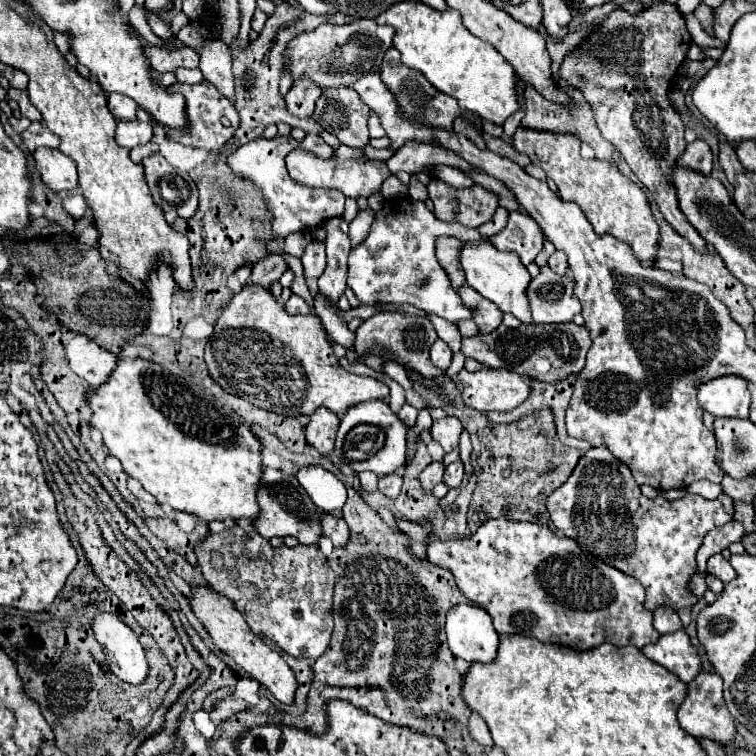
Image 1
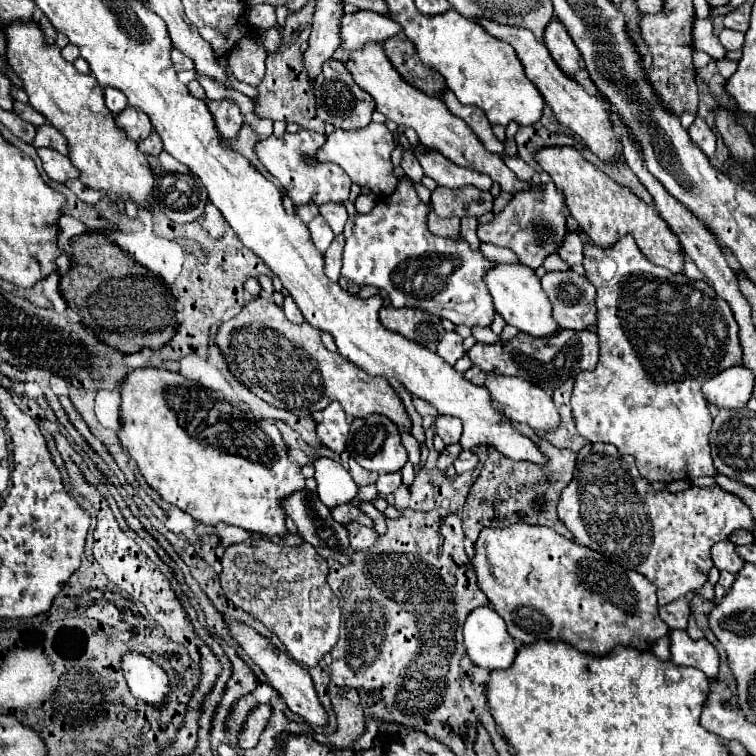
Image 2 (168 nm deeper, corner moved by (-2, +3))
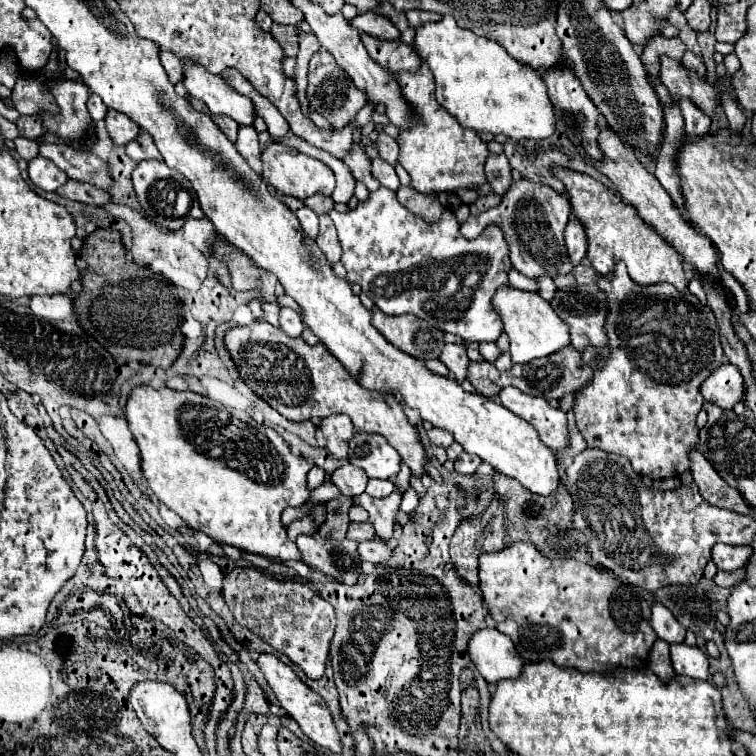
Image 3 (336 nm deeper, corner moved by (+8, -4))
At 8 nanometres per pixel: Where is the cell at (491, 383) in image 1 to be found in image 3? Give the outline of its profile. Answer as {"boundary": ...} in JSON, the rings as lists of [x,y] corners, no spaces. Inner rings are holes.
{"boundary":[[[514,387],[502,389],[500,401],[506,409],[516,413],[520,419],[526,419],[528,423],[532,423],[538,429],[542,441],[550,449],[562,451],[568,447],[568,421],[562,409],[552,407],[542,397],[526,395]]]}

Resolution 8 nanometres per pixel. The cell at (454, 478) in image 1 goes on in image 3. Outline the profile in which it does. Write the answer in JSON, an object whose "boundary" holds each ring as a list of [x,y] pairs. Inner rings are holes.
{"boundary":[[[462,453],[462,455],[454,461],[454,469],[456,469],[458,473],[462,473],[462,475],[472,475],[472,473],[476,473],[476,469],[478,469],[480,463],[482,463],[480,457],[474,457],[474,455],[470,455],[470,453]]]}

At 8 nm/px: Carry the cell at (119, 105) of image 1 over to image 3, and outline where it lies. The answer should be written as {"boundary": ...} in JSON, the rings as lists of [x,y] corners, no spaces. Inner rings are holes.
{"boundary":[[[92,93],[90,99],[88,99],[88,111],[90,111],[92,121],[102,121],[106,117],[106,113],[108,113],[108,107],[104,105],[104,101],[98,95]]]}

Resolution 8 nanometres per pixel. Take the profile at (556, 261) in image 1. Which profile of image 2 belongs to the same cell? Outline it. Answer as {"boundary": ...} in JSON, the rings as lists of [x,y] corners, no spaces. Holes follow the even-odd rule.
{"boundary":[[[576,232],[568,234],[558,250],[558,256],[568,264],[568,266],[576,266],[582,262],[582,240]]]}

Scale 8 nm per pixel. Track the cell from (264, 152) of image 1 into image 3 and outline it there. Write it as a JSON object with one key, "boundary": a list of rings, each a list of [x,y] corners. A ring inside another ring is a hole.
{"boundary":[[[270,143],[264,151],[262,151],[262,163],[264,163],[264,179],[268,179],[268,183],[284,193],[284,195],[294,195],[298,199],[306,199],[314,193],[324,193],[324,195],[332,195],[334,191],[334,173],[318,159],[308,157],[304,153],[298,153],[282,143]]]}

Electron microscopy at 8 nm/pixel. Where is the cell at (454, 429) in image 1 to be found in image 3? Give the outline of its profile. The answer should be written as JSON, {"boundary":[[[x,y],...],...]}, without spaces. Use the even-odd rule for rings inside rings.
{"boundary":[[[436,427],[428,431],[428,437],[430,437],[430,441],[432,441],[434,445],[438,445],[438,447],[450,447],[450,445],[454,443],[454,435],[450,435],[448,431],[436,429]]]}

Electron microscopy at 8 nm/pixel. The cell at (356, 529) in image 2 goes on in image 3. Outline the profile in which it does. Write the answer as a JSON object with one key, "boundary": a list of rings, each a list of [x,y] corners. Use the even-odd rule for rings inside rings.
{"boundary":[[[362,541],[358,545],[358,553],[364,561],[368,561],[372,565],[378,565],[378,563],[384,563],[384,561],[390,559],[392,549],[388,549],[382,541]]]}

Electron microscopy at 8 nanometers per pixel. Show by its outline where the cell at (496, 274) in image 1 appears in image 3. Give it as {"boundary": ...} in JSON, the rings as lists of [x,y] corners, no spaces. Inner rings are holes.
{"boundary":[[[502,287],[494,295],[494,309],[504,321],[504,331],[510,337],[510,355],[514,363],[528,363],[538,357],[546,357],[564,349],[570,343],[568,325],[554,313],[552,305],[536,293],[518,291],[514,287]]]}

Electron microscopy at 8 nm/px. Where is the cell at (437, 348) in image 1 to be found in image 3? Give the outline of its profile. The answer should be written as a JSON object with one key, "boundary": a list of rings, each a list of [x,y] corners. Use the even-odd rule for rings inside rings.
{"boundary":[[[444,345],[444,351],[440,355],[440,361],[450,369],[450,373],[456,377],[458,383],[466,379],[466,371],[470,365],[470,359],[466,355],[466,347],[462,345]]]}

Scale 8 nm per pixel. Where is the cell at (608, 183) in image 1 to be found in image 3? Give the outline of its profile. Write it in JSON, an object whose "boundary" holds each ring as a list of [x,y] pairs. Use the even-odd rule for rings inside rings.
{"boundary":[[[554,167],[556,177],[566,185],[572,213],[582,221],[584,231],[588,235],[588,259],[598,275],[610,275],[618,261],[624,261],[628,267],[628,275],[638,285],[654,285],[654,283],[670,283],[678,291],[686,291],[688,279],[682,267],[680,255],[666,243],[654,229],[642,223],[636,209],[628,205],[620,195],[612,193],[604,183],[592,179],[590,175],[576,173],[570,169]]]}

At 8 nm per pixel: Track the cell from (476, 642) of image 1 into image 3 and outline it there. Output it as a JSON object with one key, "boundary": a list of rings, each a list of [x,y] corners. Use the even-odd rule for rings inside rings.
{"boundary":[[[498,629],[476,631],[468,651],[478,671],[492,685],[502,679],[516,679],[522,673],[524,659],[514,649],[512,639]]]}

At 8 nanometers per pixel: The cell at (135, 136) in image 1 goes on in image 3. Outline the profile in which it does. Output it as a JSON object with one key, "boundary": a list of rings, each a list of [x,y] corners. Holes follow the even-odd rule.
{"boundary":[[[112,109],[106,113],[104,123],[106,123],[106,129],[108,129],[108,133],[110,133],[110,137],[116,145],[126,145],[140,131],[140,127],[132,119],[128,119],[126,115],[122,115],[118,111],[112,111]]]}

